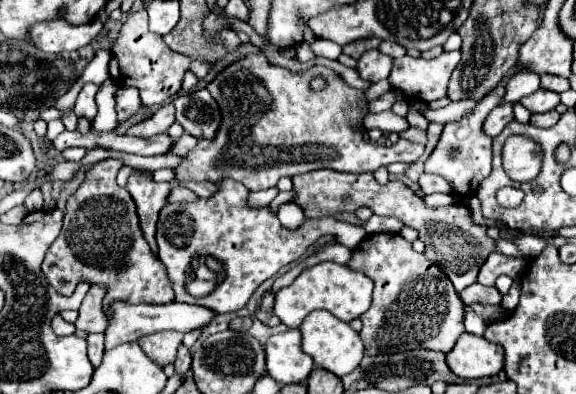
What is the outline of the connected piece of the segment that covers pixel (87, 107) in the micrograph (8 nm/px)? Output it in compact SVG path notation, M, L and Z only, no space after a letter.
M86 83L84 87L82 87L82 91L78 93L78 101L76 101L76 107L74 107L74 111L76 111L76 115L78 117L88 117L88 119L94 119L96 117L96 93L98 93L98 89L100 89L100 85L98 83Z

